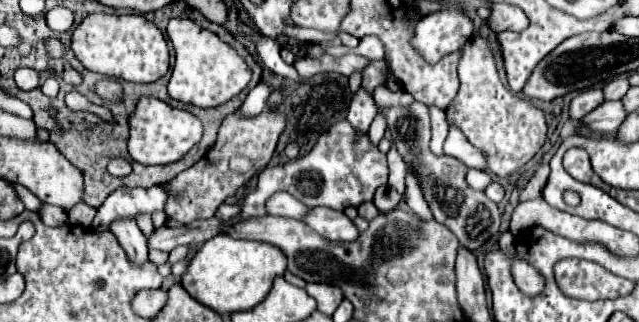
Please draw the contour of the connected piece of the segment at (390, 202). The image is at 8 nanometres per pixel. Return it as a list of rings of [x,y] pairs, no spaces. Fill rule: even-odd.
[[[383,184],[383,186],[379,186],[379,188],[377,188],[373,204],[377,206],[377,210],[379,210],[379,212],[389,212],[389,210],[393,210],[393,208],[397,208],[397,206],[399,206],[401,198],[403,198],[403,196],[401,196],[393,186]]]

